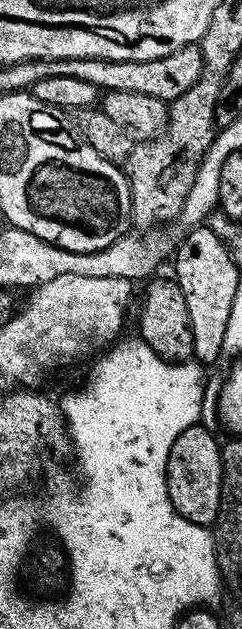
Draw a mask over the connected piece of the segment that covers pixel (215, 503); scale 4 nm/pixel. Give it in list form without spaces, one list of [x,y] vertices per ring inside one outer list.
[[[197,422],[182,430],[170,446],[170,458],[166,470],[166,482],[170,502],[182,518],[195,524],[215,525],[220,512],[220,495],[222,494],[222,458],[220,457],[221,441],[212,437],[213,429]]]

